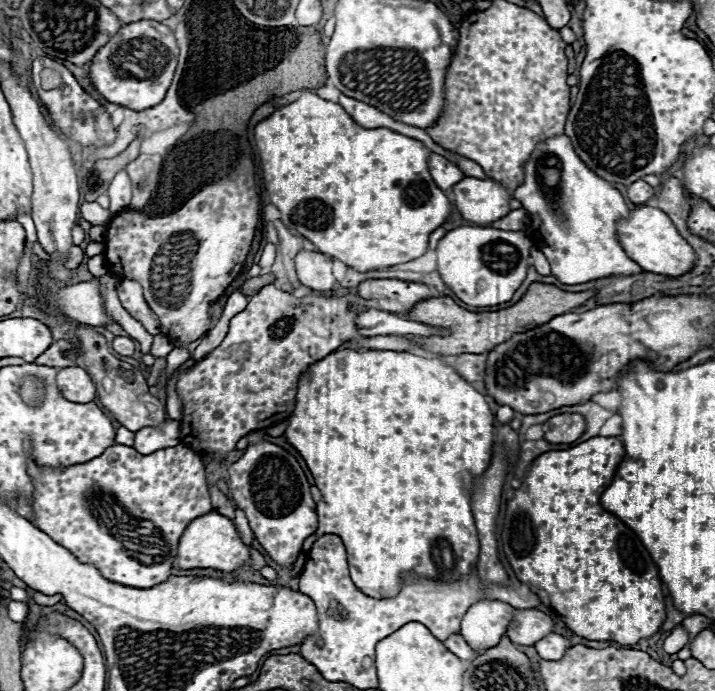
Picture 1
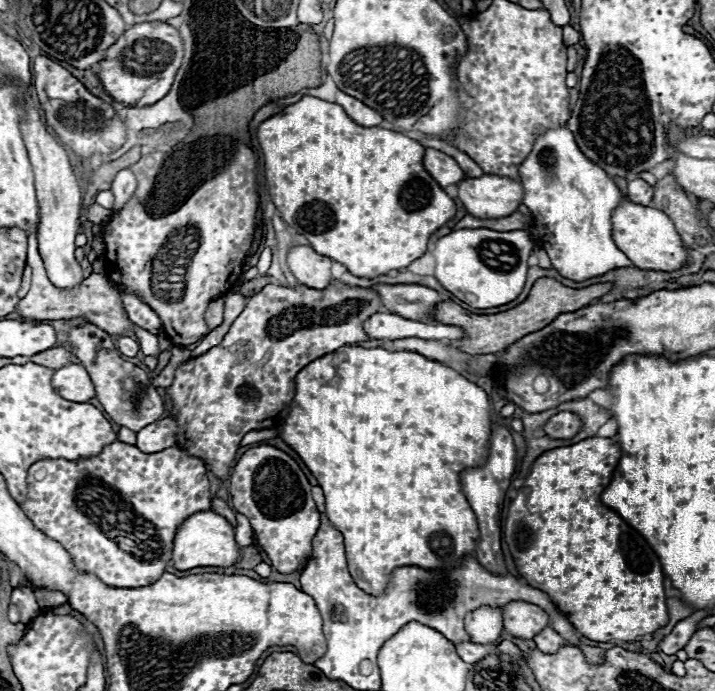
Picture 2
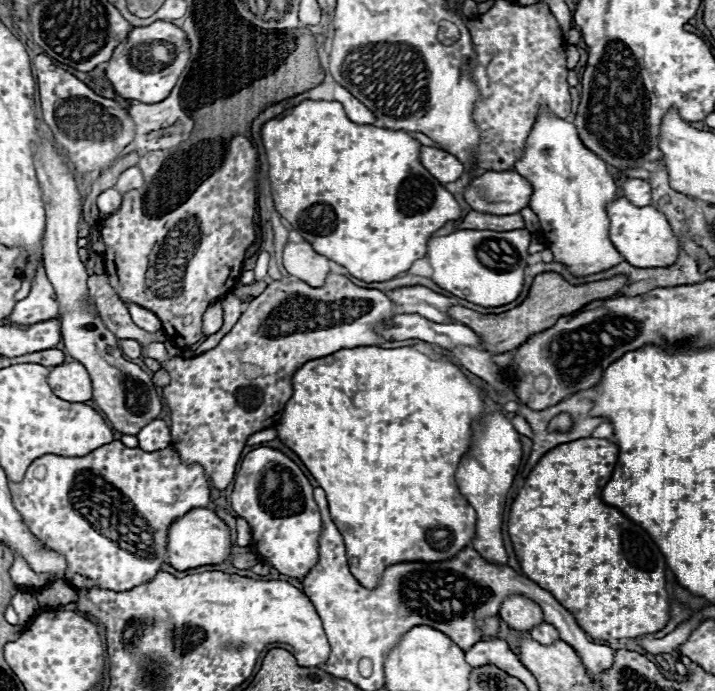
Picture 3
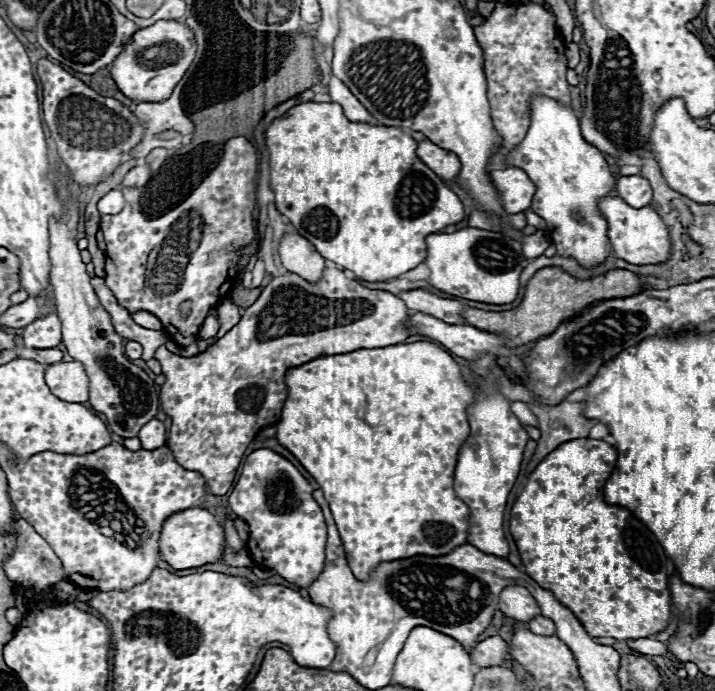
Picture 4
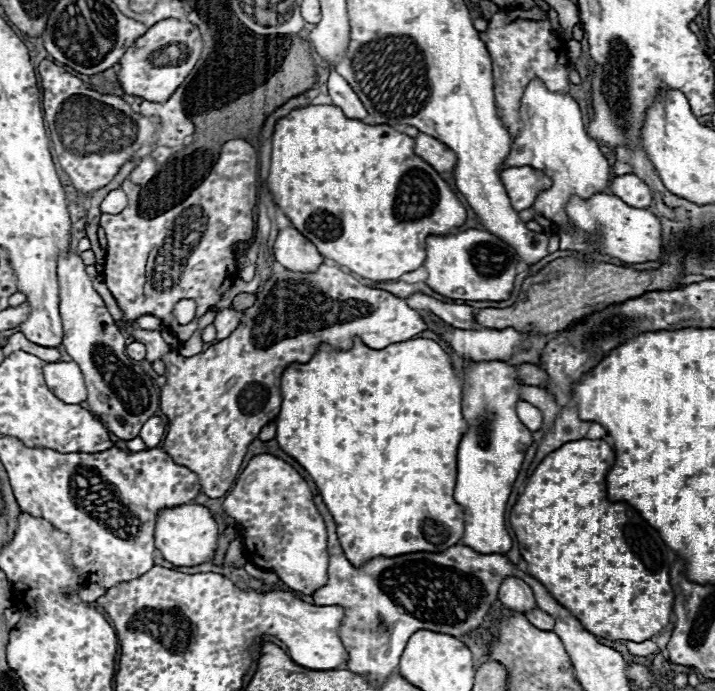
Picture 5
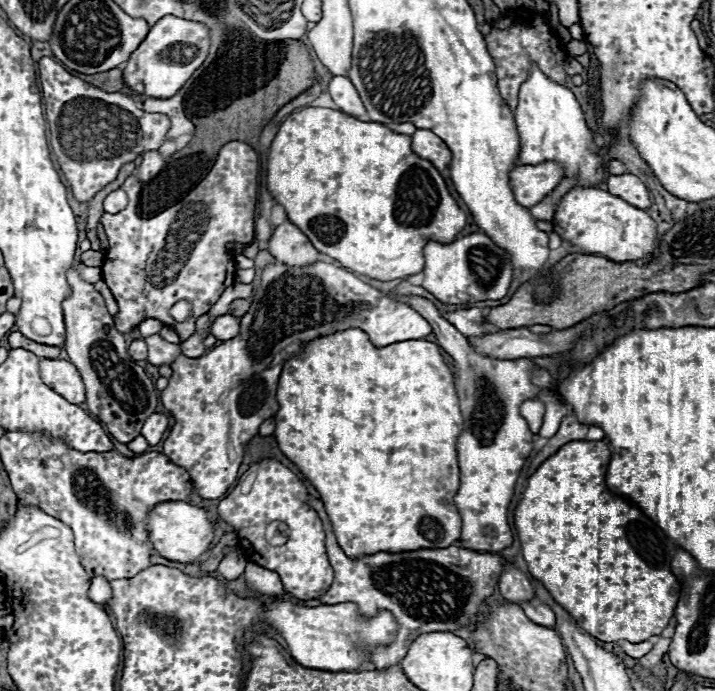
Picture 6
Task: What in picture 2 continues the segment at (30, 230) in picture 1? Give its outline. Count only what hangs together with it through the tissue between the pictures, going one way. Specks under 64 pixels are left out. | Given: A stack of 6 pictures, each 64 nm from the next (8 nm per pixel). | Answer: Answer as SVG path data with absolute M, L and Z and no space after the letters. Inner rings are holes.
M30 236L28 240L27 264L32 266L32 286L30 292L18 302L16 312L20 320L66 320L74 316L86 318L90 324L96 324L98 328L104 328L112 336L124 336L126 332L132 332L132 322L128 320L128 314L122 306L122 298L118 288L108 280L106 274L90 274L78 288L74 290L58 290L52 286L52 282L46 278L46 270L42 266L42 258L36 250L36 238Z

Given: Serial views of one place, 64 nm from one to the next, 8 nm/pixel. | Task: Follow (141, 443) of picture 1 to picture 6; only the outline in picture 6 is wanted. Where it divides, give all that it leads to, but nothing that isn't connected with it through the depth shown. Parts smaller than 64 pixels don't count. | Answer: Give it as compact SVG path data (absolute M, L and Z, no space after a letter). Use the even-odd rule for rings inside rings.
M154 412L148 420L146 420L146 424L144 424L144 428L142 428L142 436L148 440L148 444L158 444L160 440L162 440L162 436L164 436L164 432L168 430L168 416L164 416L164 414L160 414L160 412Z

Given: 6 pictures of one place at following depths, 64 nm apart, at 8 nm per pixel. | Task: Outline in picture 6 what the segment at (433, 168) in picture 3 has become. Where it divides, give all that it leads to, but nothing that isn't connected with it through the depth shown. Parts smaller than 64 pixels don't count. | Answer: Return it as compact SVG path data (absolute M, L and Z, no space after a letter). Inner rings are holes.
M416 130L412 134L412 152L424 160L430 160L438 170L444 170L452 158L448 146L430 130Z

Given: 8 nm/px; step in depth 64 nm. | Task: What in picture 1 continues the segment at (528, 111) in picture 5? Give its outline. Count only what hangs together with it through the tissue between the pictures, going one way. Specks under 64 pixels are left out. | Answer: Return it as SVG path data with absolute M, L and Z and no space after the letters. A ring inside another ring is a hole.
M558 134L544 142L538 142L536 150L524 164L524 184L514 190L514 198L522 202L522 206L530 214L530 228L526 234L534 240L534 244L546 254L552 274L562 284L584 284L598 278L608 278L616 274L638 274L642 268L626 256L622 246L616 240L616 222L618 218L628 216L628 206L624 196L604 178L600 178L594 170L590 170L580 156L574 152L572 142L566 134Z

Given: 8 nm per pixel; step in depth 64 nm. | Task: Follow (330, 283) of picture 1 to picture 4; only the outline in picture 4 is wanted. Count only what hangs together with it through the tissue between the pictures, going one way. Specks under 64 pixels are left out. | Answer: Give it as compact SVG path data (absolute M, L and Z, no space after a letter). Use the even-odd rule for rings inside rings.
M286 232L280 240L278 254L282 260L282 266L288 272L294 272L298 276L304 276L306 280L316 282L324 270L324 258L316 252L316 248L302 238L300 234Z

